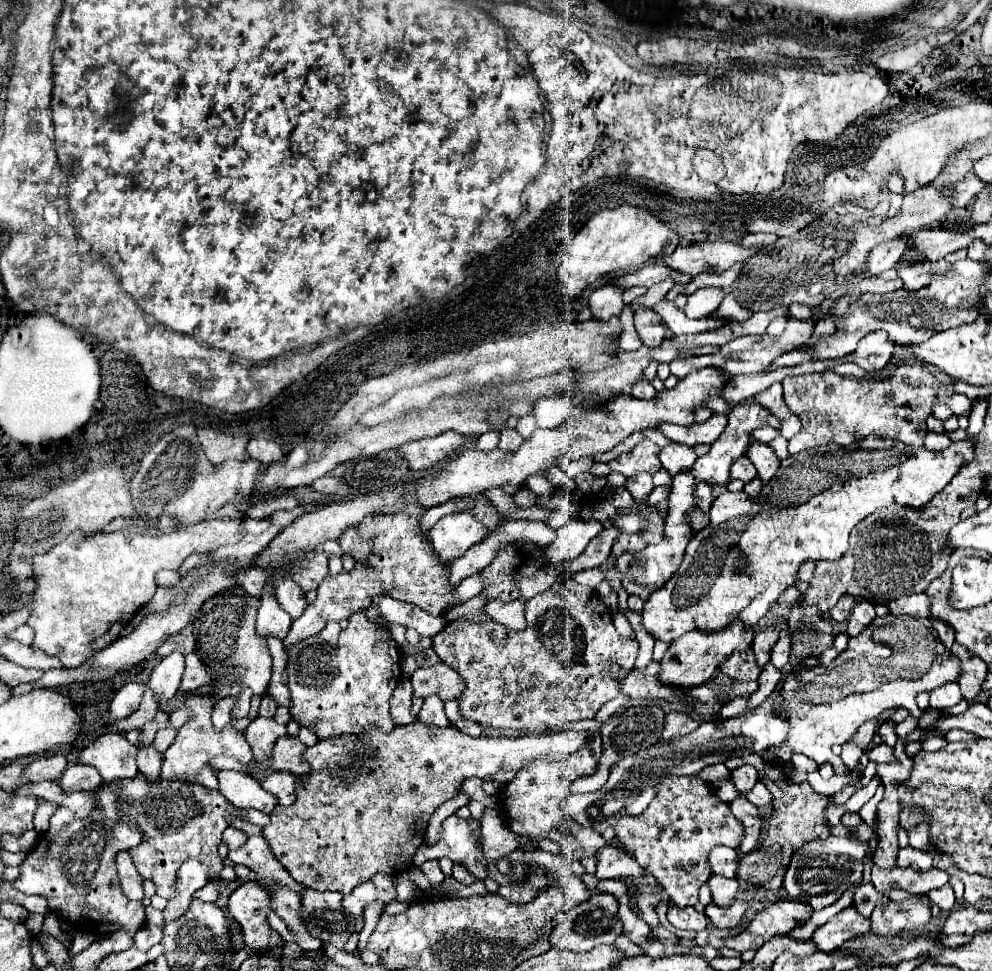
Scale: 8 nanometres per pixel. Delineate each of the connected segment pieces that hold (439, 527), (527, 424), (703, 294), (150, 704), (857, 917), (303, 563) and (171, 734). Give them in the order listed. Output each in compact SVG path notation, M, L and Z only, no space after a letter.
M453 512L443 516L429 530L429 540L441 564L451 564L459 556L463 556L471 546L483 542L485 530L489 532L489 528L479 522L471 512Z
M527 414L523 418L519 418L519 434L527 440L531 438L531 434L537 430L537 420L535 420L535 414Z
M701 288L695 290L685 306L685 314L688 318L699 319L707 316L709 312L713 312L723 300L723 292L721 288Z
M147 684L147 686L145 686L143 700L141 700L139 708L137 708L137 710L135 710L129 718L119 720L115 726L119 726L123 732L129 732L129 730L139 730L145 722L153 720L155 712L157 712L157 696L155 696L155 692L151 690L151 686Z
M849 906L831 918L825 926L819 926L813 934L813 942L819 946L819 950L831 953L839 950L849 938L857 938L867 932L871 932L871 920L861 916L855 906Z
M311 554L299 560L299 568L293 568L291 578L303 588L303 590L311 590L317 588L319 582L329 574L327 568L327 556L321 554Z
M167 722L165 728L161 728L161 730L157 732L157 736L155 736L155 742L153 742L155 750L157 750L157 752L165 752L165 750L173 744L175 736L177 736L177 728L175 728L171 722Z

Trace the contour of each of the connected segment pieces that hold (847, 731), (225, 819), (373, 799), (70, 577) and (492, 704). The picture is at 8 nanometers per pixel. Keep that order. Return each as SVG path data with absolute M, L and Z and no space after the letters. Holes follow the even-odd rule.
M885 616L875 618L859 636L849 638L847 648L831 664L813 670L805 668L799 676L799 680L791 672L783 676L783 700L773 704L773 712L787 720L789 734L781 746L771 746L765 752L765 762L785 764L797 752L817 764L829 762L836 773L847 775L850 769L842 759L829 754L831 746L849 742L865 720L893 706L903 706L915 720L921 720L925 710L917 706L917 694L935 690L945 682L955 682L959 676L959 660L949 656L927 618Z
M141 774L133 780L117 780L115 784L121 786L121 812L125 812L129 824L143 834L141 844L129 850L131 860L143 878L153 880L159 896L167 900L173 896L177 870L189 858L197 858L207 866L209 880L219 880L223 862L219 858L217 846L221 842L223 830L231 820L235 820L227 814L233 810L233 806L225 798L199 798L177 804L177 796L219 796L217 790L207 790L199 784L181 784L179 780L159 780L149 784Z
M421 722L409 724L409 726L397 726L393 732L383 732L383 730L367 730L361 734L341 734L341 736L333 736L327 740L319 740L315 746L305 750L305 762L309 762L311 772L307 772L305 776L299 778L297 786L295 786L295 794L297 800L291 806L277 806L271 812L271 822L263 828L263 836L267 838L275 858L283 864L283 868L291 874L293 880L297 880L303 886L309 888L317 888L317 890L333 890L333 892L341 892L341 894L351 894L353 888L357 884L361 884L363 880L367 880L373 874L397 874L397 872L405 872L413 866L413 856L415 856L415 848L419 848L423 844L425 838L425 830L429 824L431 814L447 800L455 798L461 790L461 784L469 778L487 778L493 776L499 770L521 770L529 760L541 756L541 736L519 736L519 738L471 738L465 736L461 732L457 732L457 728L447 726L447 728L437 728L437 726L427 726Z
M207 520L193 524L185 530L175 530L169 534L101 534L101 532L85 532L83 536L69 536L69 540L57 542L53 548L45 550L43 554L33 556L31 570L33 570L33 596L31 596L31 616L27 624L37 632L31 648L43 650L49 656L59 658L65 668L79 668L87 658L105 650L111 642L115 642L125 626L127 620L131 622L135 614L153 598L157 584L155 574L159 570L177 570L185 558L195 552L211 552L223 544L233 544L241 538L241 522L239 520ZM47 632L53 632L53 640L43 640Z
M561 575L560 578L553 584L553 588L537 594L535 598L531 598L531 602L525 602L525 618L527 618L527 626L525 630L521 632L515 632L515 630L509 630L507 626L491 620L489 616L483 616L481 622L477 624L469 624L467 620L455 620L455 622L449 622L437 636L433 636L433 650L437 652L439 660L447 666L451 666L453 670L459 672L459 676L465 680L467 688L463 690L463 694L457 698L459 702L459 712L463 718L467 720L473 720L481 726L493 726L493 728L511 728L511 730L519 730L519 732L527 732L527 734L541 734L541 732L549 732L553 728L559 728L561 724L565 722L577 722L577 720L589 720L595 716L595 712L609 700L613 700L617 694L619 694L619 684L611 678L609 674L609 666L611 664L619 664L623 670L621 674L625 674L627 670L633 668L635 664L635 658L637 658L637 652L639 652L639 644L633 642L633 640L623 640L617 636L615 632L615 626L611 622L611 612L607 610L607 606L601 602L597 592L588 586L578 583L573 584L561 584L564 582L565 576Z

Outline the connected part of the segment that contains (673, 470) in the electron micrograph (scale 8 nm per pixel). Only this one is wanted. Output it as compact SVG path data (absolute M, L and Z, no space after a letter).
M669 442L665 448L661 448L659 452L659 460L663 464L663 468L675 476L677 472L681 472L683 468L691 468L693 462L697 460L697 454L691 446L681 444L681 442Z

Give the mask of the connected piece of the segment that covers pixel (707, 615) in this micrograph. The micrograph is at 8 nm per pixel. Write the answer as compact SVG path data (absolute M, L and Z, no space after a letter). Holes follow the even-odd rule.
M871 434L863 440L851 442L849 446L827 444L815 450L803 450L783 462L777 474L761 488L757 498L751 498L745 492L721 492L711 506L711 522L695 534L689 542L685 558L679 570L671 580L653 592L643 606L641 618L643 628L663 642L673 642L685 632L721 632L731 626L733 620L741 620L745 626L757 624L769 608L777 602L779 594L785 588L793 586L799 576L803 562L813 560L837 560L847 550L847 538L853 526L865 516L873 514L877 508L889 506L893 502L907 506L927 504L937 492L951 482L959 472L961 464L967 464L973 458L973 440L951 442L945 450L933 452L927 448L915 450L899 440L881 438ZM743 558L743 568L737 570L737 564Z

